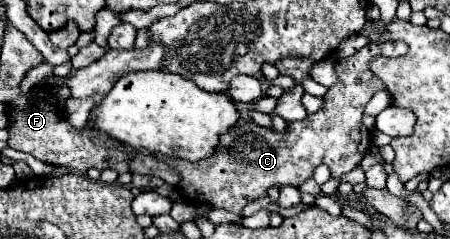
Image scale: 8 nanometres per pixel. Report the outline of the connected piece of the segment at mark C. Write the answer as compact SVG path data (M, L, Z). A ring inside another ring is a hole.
M369 42L351 58L337 60L337 82L323 96L321 110L301 122L291 122L287 134L281 134L277 130L265 130L255 122L243 122L235 124L229 134L221 136L217 152L211 158L199 162L169 156L159 158L181 174L179 190L185 198L193 200L195 192L195 198L201 200L203 196L203 200L213 208L223 208L235 214L241 212L241 208L251 200L251 196L253 200L265 196L267 190L275 184L301 186L307 178L313 176L313 170L319 164L327 164L331 176L339 178L359 166L359 162L367 154L371 146L371 134L363 126L363 108L375 92L385 90L385 84L369 72L367 62L373 56L399 57L407 51L405 42Z

